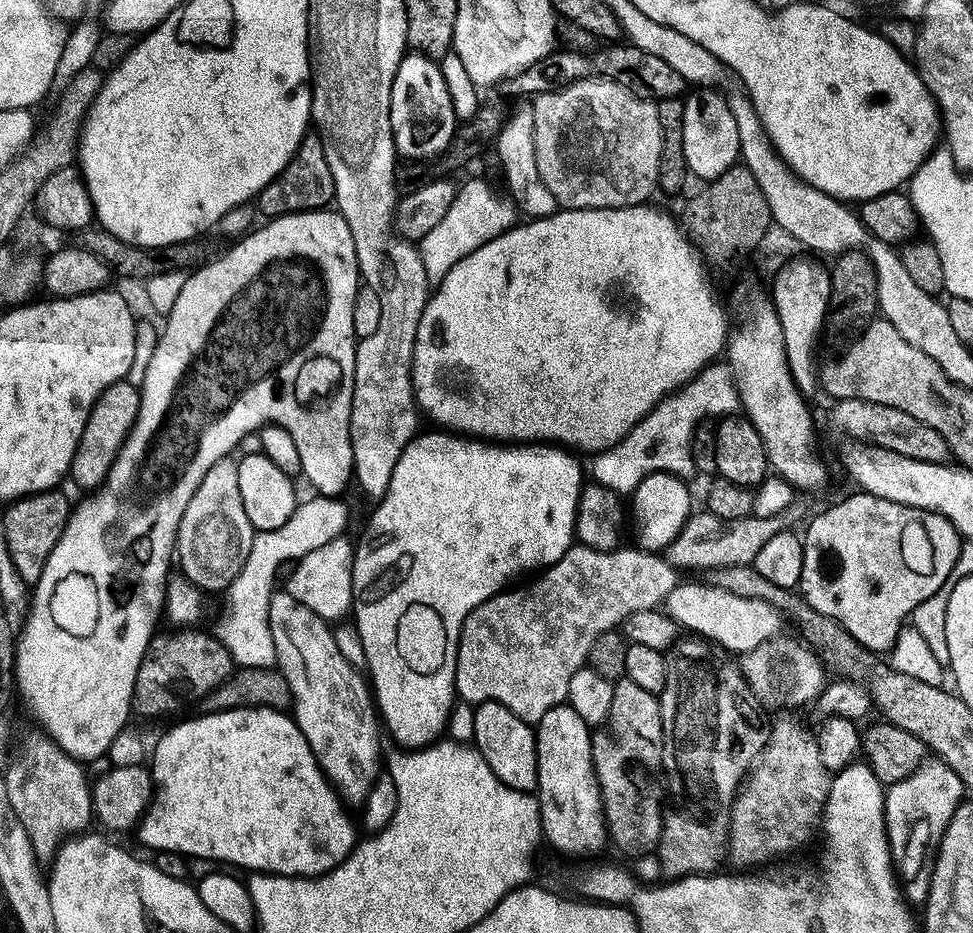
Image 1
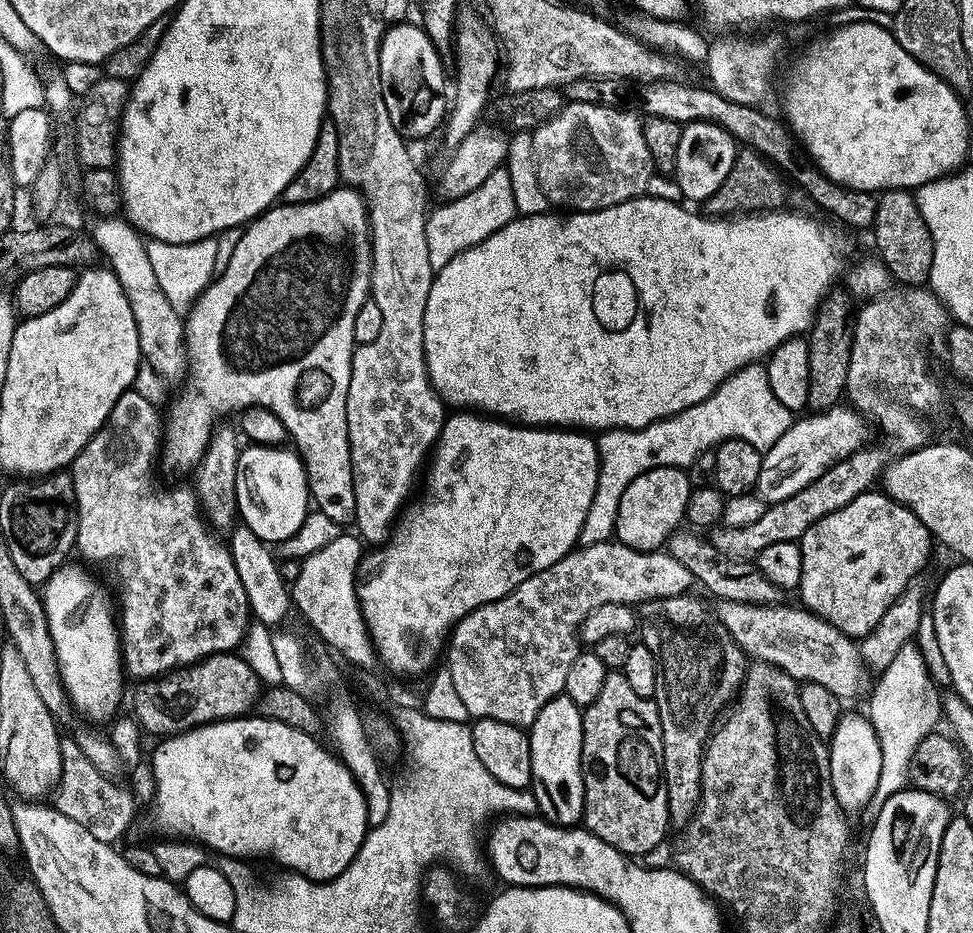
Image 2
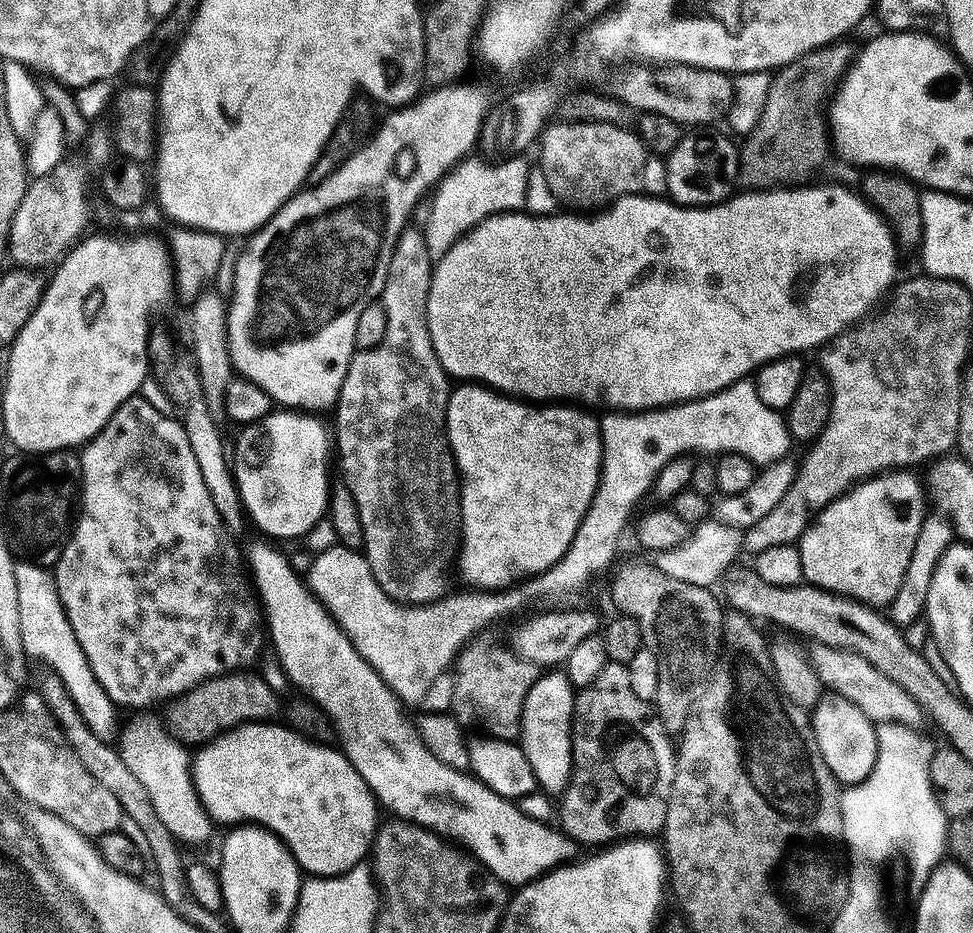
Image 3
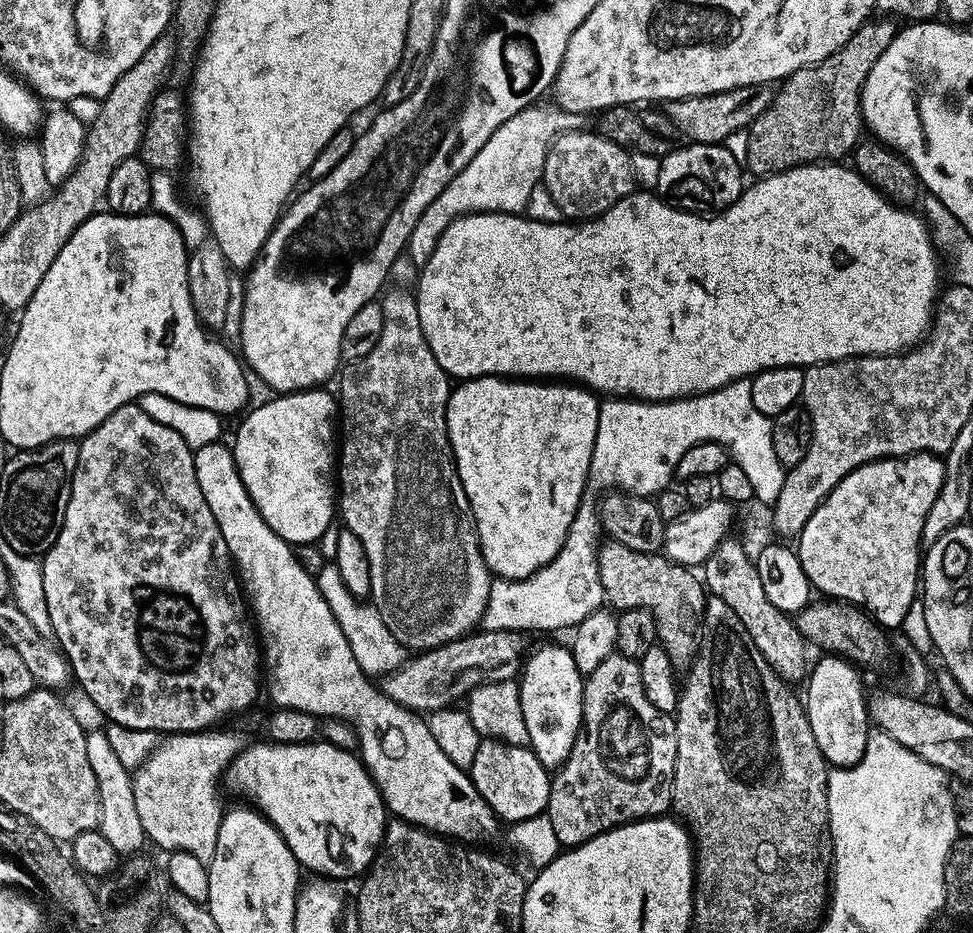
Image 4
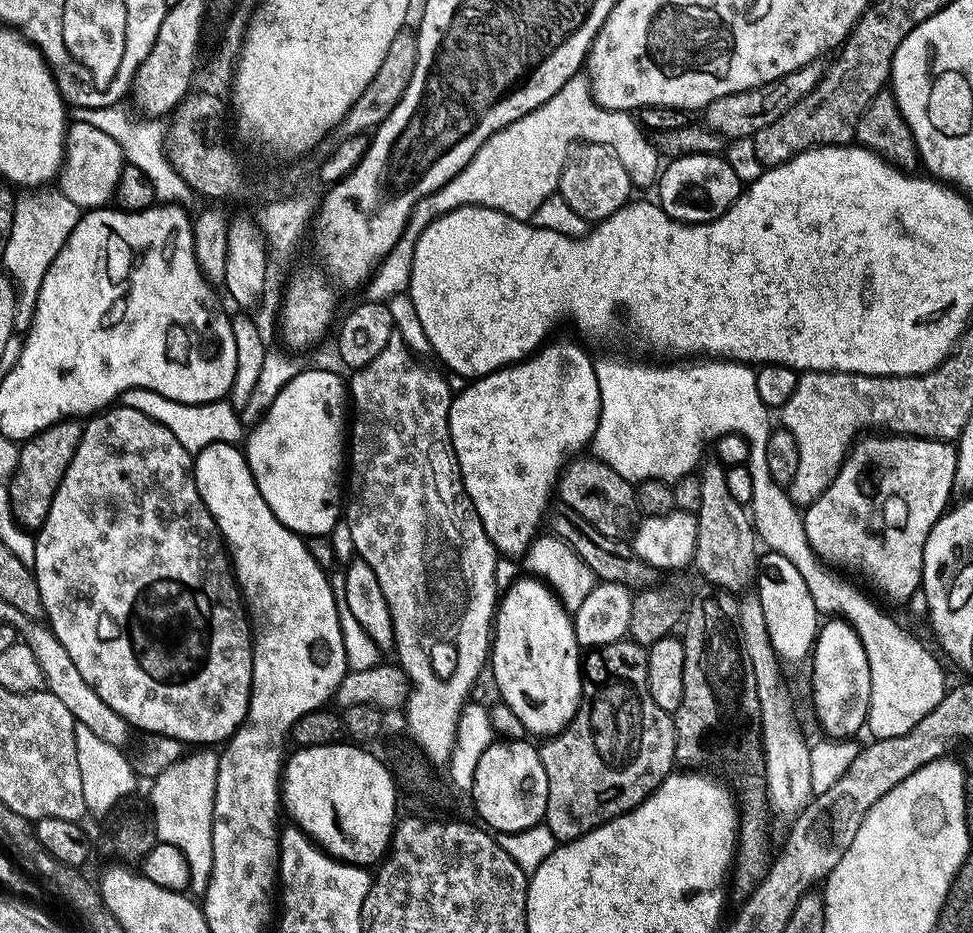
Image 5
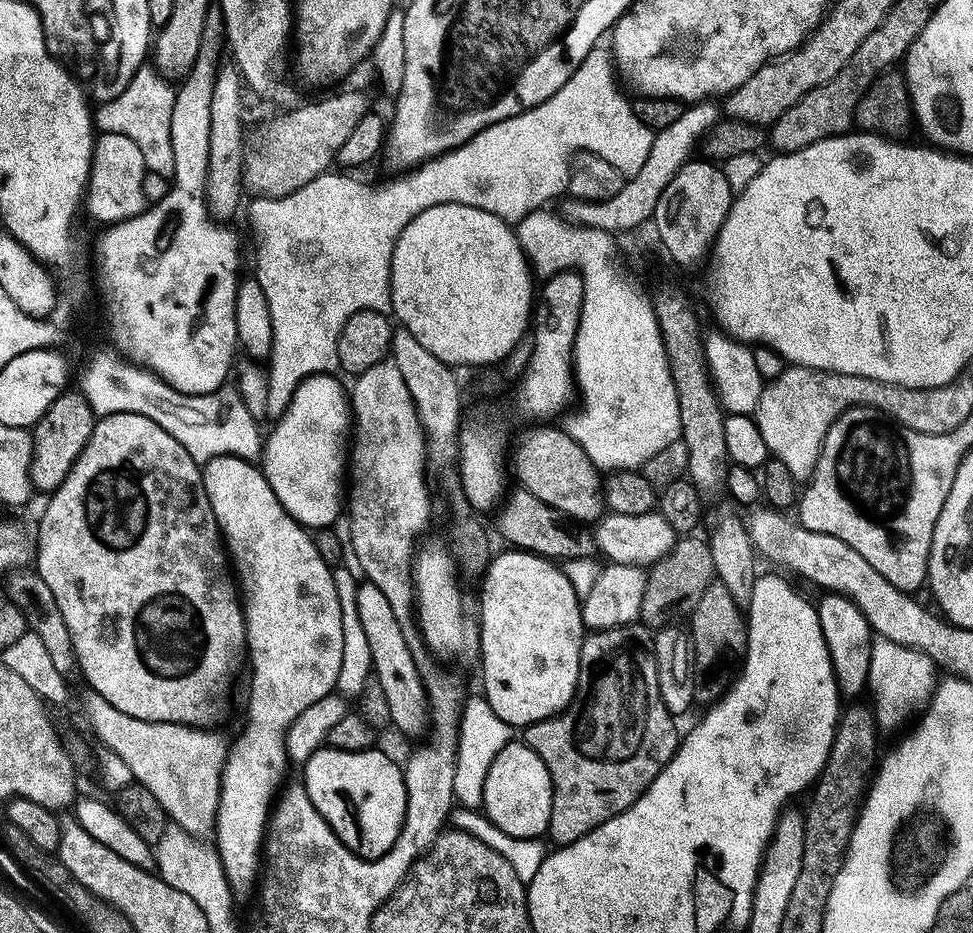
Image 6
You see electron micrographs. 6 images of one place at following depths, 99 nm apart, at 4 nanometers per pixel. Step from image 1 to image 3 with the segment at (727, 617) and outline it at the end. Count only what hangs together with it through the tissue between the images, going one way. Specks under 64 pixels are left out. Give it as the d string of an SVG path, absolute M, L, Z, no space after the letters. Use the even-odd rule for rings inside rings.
M813 643L811 647L812 669L824 683L825 689L829 693L854 702L854 706L858 706L858 710L862 710L862 714L866 714L866 718L870 718L873 724L877 726L903 724L905 728L915 729L916 723L925 719L918 702L914 702L914 698L910 698L910 694L906 694L906 690L902 690L898 682L890 682L886 674L882 674L880 670L874 670L874 666L870 666L870 662L866 662L858 654L841 648L831 648L825 644Z

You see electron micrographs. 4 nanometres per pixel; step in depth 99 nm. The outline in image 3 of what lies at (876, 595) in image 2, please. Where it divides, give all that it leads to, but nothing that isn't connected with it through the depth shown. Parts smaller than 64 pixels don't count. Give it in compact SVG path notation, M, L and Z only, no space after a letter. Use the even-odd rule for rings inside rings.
M893 470L874 476L870 480L861 480L860 483L848 489L834 502L830 502L820 512L817 512L815 520L809 523L808 529L801 534L798 541L804 580L811 584L813 588L823 588L826 592L837 592L840 596L851 596L852 599L859 600L861 604L869 606L887 606L891 604L894 594L898 594L898 586L902 586L902 578L906 574L906 565L909 564L910 554L914 550L914 541L918 539L918 530L922 526L926 515L926 509L924 509L924 500L926 504L926 488L922 483L921 477L919 480L915 476L916 474L912 470Z

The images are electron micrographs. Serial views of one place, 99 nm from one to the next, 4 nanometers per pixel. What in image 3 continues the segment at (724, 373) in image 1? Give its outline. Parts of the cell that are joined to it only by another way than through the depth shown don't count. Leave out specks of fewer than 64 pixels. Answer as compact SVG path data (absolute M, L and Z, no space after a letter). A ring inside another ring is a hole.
M748 378L701 400L674 404L671 408L653 408L650 412L612 412L601 415L599 421L602 462L596 493L564 557L547 572L527 581L532 596L572 596L608 567L620 548L624 512L651 493L658 470L666 462L685 454L736 452L747 456L752 464L767 466L781 459L790 445L785 417L763 404L755 383Z

